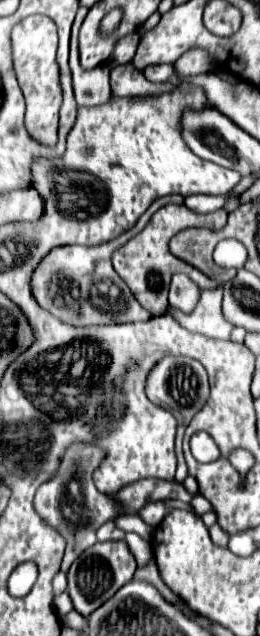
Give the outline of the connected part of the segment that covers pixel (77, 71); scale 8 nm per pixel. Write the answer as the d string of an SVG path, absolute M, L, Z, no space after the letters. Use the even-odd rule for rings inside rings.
M74 34L70 40L70 70L78 106L94 106L94 104L104 104L108 100L110 68L106 64L96 66L92 70L82 68L78 58L78 36L74 38Z

